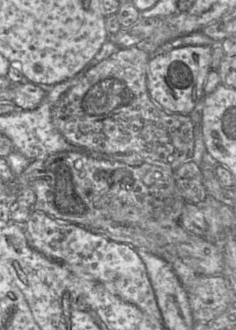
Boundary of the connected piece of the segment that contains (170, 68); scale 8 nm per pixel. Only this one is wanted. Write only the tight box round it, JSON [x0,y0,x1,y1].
[147,46,212,115]

